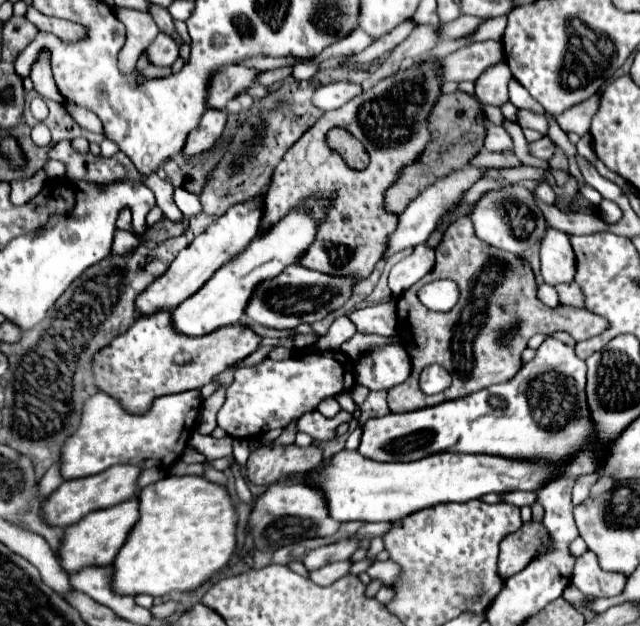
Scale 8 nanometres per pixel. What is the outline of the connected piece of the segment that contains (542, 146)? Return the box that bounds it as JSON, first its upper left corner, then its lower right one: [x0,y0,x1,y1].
[530,135,556,161]

